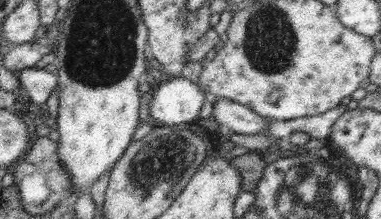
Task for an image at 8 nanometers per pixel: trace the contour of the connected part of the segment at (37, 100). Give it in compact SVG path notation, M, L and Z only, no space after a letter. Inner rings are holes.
M29 68L16 73L25 98L31 100L35 106L45 106L51 92L59 85L55 75L44 69Z

